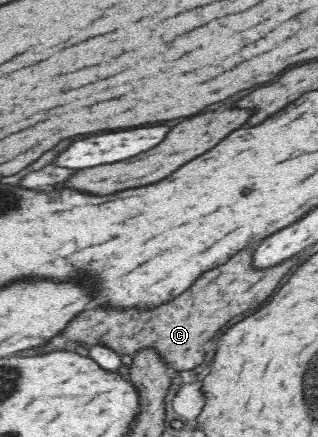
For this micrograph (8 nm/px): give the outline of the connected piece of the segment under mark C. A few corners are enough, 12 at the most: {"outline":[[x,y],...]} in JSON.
{"outline":[[252,247],[154,311],[88,309],[28,353],[104,343],[204,361],[228,321],[272,295],[298,257],[252,269]]}

